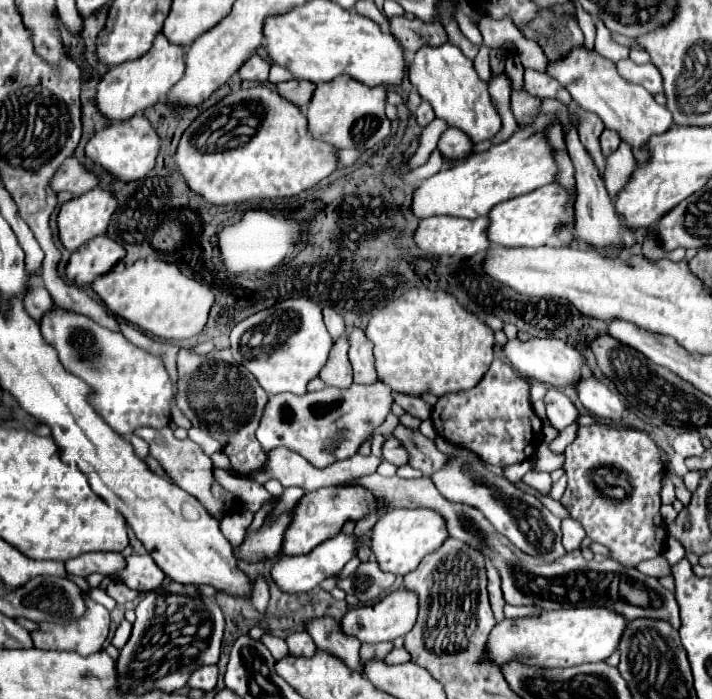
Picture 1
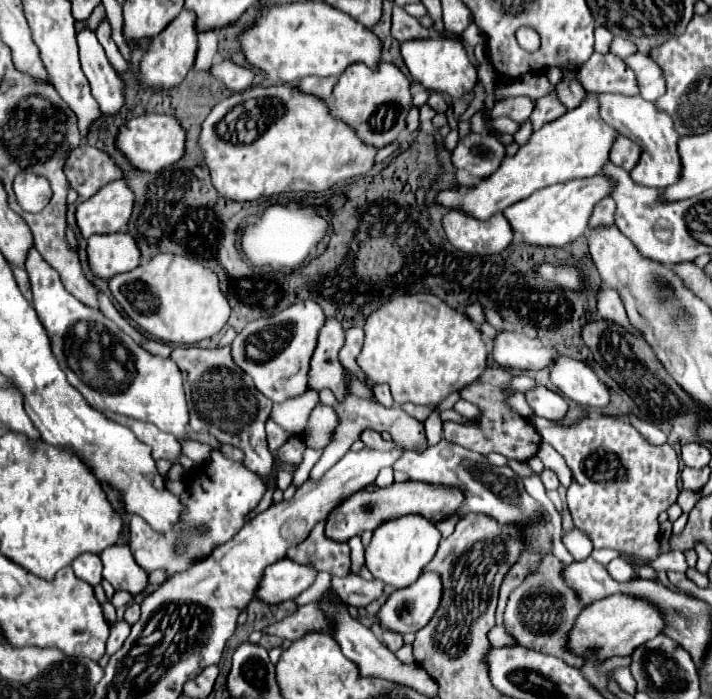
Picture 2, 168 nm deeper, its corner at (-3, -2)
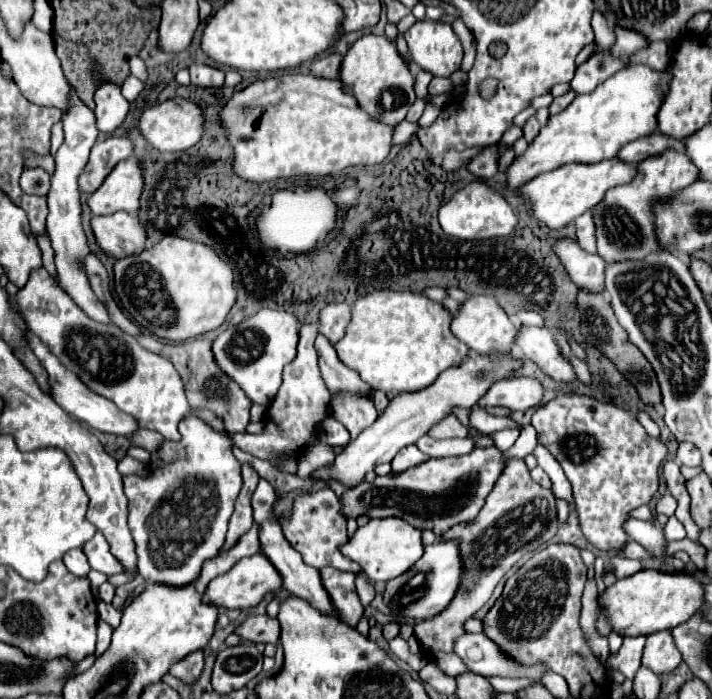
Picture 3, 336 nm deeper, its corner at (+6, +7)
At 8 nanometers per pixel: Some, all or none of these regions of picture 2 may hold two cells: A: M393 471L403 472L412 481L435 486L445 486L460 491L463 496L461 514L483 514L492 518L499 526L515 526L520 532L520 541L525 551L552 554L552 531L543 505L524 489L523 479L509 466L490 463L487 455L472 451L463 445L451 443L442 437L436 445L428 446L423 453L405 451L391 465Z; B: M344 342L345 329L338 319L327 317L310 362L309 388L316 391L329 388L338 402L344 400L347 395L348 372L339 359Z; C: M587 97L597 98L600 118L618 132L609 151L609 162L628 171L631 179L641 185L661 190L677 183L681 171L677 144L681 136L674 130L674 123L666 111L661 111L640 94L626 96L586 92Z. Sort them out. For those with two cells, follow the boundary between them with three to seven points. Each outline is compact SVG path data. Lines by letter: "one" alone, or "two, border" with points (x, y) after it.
A: one
B: one
C: two, border (618, 134), (627, 136), (640, 149), (638, 159), (629, 172)

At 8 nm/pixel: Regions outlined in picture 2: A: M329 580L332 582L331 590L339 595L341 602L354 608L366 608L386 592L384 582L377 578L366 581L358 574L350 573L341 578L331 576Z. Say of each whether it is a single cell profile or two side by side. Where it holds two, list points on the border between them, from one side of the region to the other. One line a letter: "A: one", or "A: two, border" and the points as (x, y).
A: one

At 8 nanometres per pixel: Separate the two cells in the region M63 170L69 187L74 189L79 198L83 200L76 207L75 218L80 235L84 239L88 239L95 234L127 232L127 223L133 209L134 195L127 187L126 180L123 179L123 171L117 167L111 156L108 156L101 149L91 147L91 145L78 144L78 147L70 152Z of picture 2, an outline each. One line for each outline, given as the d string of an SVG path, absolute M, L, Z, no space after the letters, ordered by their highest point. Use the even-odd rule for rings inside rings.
M85 143L78 144L63 167L69 187L82 200L89 199L101 188L123 178L123 171L117 167L105 151Z
M117 179L101 187L95 195L76 207L76 224L84 239L95 234L127 232L134 195L126 180Z

